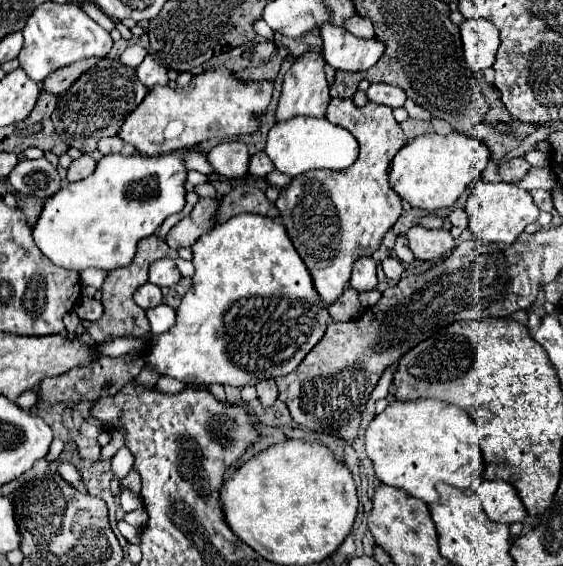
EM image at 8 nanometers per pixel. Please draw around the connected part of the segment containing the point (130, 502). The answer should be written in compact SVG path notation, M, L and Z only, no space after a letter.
M121 487L121 493L119 496L120 504L126 513L132 512L138 508L143 507L142 500L139 500L139 495L136 495L129 489Z

